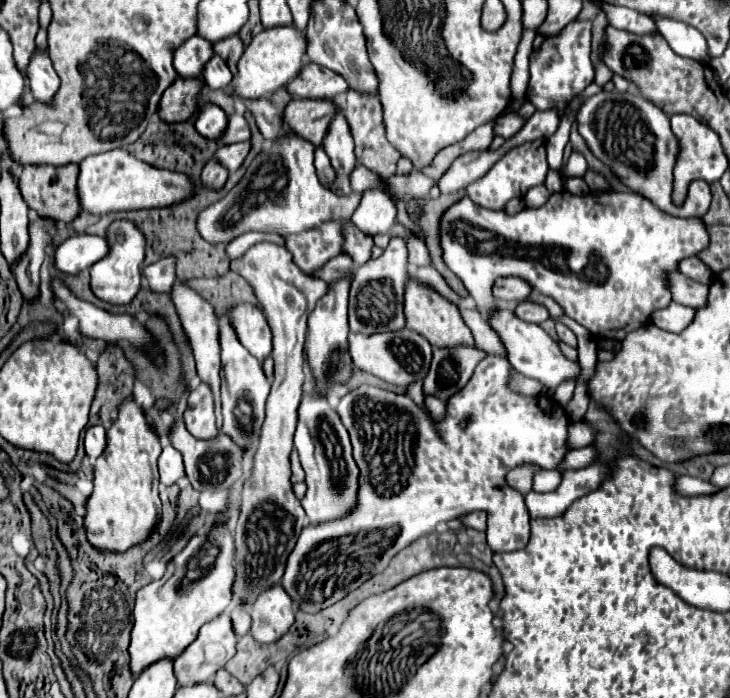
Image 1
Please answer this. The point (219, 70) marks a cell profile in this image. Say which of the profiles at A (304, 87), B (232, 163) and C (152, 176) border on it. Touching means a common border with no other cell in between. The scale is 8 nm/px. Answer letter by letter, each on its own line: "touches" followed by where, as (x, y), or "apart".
A: apart
B: apart
C: apart

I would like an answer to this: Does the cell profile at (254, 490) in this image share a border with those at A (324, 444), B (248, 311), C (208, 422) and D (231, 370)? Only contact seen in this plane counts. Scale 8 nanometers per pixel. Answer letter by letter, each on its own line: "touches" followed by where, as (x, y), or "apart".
A: touches (296, 413)
B: touches (269, 327)
C: apart
D: touches (263, 420)

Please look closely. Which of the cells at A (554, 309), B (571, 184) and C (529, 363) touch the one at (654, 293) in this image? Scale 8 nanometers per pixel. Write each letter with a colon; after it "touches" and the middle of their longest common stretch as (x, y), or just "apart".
A: touches (552, 298)
B: touches (574, 193)
C: touches (493, 311)

